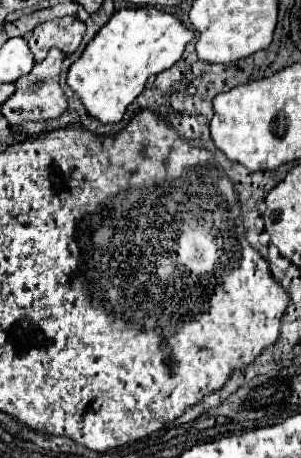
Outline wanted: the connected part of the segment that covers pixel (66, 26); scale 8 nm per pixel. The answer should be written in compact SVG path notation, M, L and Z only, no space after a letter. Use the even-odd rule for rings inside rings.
M61 17L37 25L29 35L29 47L35 55L35 61L43 61L51 47L61 49L67 55L75 53L83 41L85 29L85 23L77 17Z

